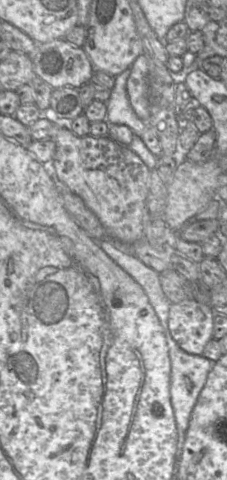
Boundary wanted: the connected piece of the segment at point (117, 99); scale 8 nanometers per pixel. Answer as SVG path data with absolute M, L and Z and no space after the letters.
M131 67L115 77L115 85L111 90L111 95L108 101L106 102L106 121L109 124L126 125L136 136L141 137L147 124L136 115L130 105L126 90L126 82L130 73Z

